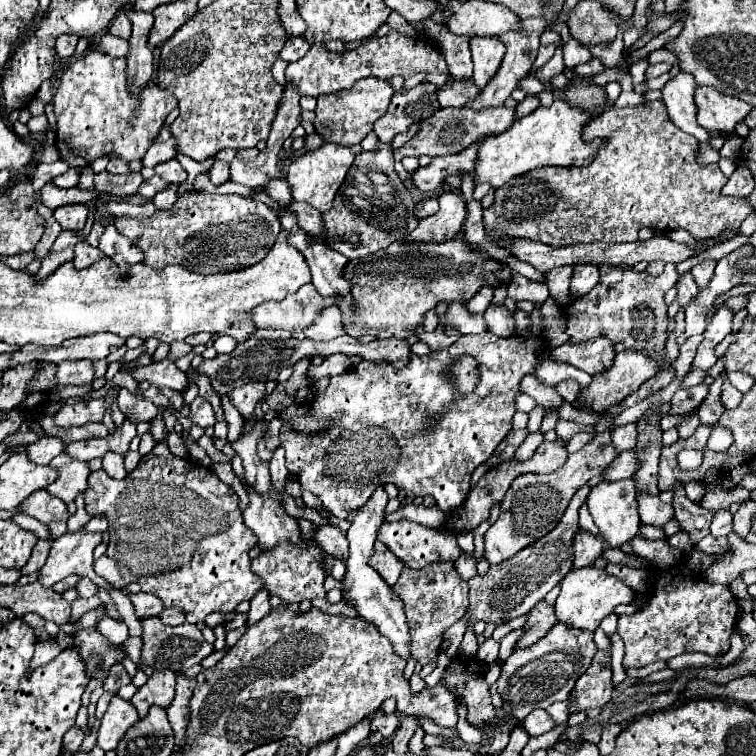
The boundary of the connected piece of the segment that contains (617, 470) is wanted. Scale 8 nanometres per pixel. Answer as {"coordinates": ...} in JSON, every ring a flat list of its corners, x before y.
{"coordinates":[[633,451,621,453,609,467,607,473,603,473,605,481,621,481,621,479,631,479,635,473,635,465,637,465,637,457]]}

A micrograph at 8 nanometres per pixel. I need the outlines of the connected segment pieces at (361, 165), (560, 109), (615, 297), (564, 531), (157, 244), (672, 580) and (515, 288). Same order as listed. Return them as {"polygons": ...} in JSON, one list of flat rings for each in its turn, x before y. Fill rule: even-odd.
{"polygons":[[[379,143,375,151,363,151,355,157,339,193,335,195,333,209,323,213,325,235,331,237,333,249,347,259,365,257,379,249,387,249,389,243,397,239,407,239,417,227,413,209,413,195,393,169,391,143],[351,233,359,233,359,245,347,245,347,241,343,241,343,237,351,237]],[[555,99,551,107,537,107,527,117,515,121,511,129,501,135,487,137,479,147,477,157,477,183,487,181,493,189,507,183,511,177,523,175,531,169,545,165,559,167,585,167,593,161,597,147,603,145,605,139,595,139,591,143,583,141,583,127,591,121,591,113,579,107,573,107,565,99]],[[667,263,661,277,651,277,645,271,637,273,631,267,601,265,599,283,579,301,571,303,567,313,567,335,571,343,583,343,595,337,607,337,611,343,623,343,629,349,639,349,647,357,655,357,659,371,665,369,665,343,667,343,667,305,663,295,679,279,677,265]],[[583,485,571,503,567,505,565,515,561,517,559,525,547,533,547,537,541,537,535,541,535,545,529,545,527,549,521,549,511,557,511,561,503,561,499,565,491,565,487,575,475,575,469,579,469,607,467,607,467,627,473,627,479,621,485,621,487,625,505,625,521,615,525,615,531,607,535,607,557,583,561,577,565,577,573,567,573,535,579,529,577,511,581,503,587,499,589,487]],[[189,191,171,209,159,209,147,219,115,219,115,227,143,251,143,265,153,269,181,265,197,273,251,267,269,253,281,231,277,213,269,205,241,195,213,195,207,191]],[[683,559,679,565,673,565,671,569,657,569,651,565,653,571,653,589,651,595,647,597,643,609,635,611,633,615,621,615,617,633,621,635,625,643,625,657,623,657,623,667,635,667,641,669,653,661,669,661,675,655,687,653,687,651,701,651,707,655,721,655,729,649,729,637,733,633,739,605,737,597,729,591,729,587,721,583,709,583,695,569,687,565]],[[513,273,513,279,507,287,507,295,513,301,531,301,535,305,541,305,549,297,549,291,547,291,545,285,531,281,531,279,527,279,519,273]]]}

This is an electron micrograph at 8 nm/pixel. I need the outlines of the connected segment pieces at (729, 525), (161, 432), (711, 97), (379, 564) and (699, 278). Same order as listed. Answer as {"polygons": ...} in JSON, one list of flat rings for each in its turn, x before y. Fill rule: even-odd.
{"polygons":[[[719,511,713,517,711,523,711,535,713,537,727,537,733,531,733,515,729,511]],[[158,413,158,415,150,421,151,428,149,433,152,434,154,439,158,441,164,441,168,431,166,430,163,418,162,418,162,413]],[[697,87,695,91,697,121,709,133,735,133,735,125,743,121,751,105,737,97,727,97,709,87]],[[375,541,375,553,371,555,369,565,387,581,387,585,395,585,403,569,403,561,399,561,399,557,395,557,381,541]],[[707,259,707,261,703,261,703,263,699,263,699,265,695,265,695,267,691,269,691,273,693,273,693,277,695,277,695,283,699,285,699,289,705,287,705,285,711,281,711,275,713,275,715,265,717,265,715,259]]]}

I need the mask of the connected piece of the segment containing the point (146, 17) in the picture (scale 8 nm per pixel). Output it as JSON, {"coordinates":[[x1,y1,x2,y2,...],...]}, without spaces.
{"coordinates":[[125,9,125,15,133,23,127,55,127,85,131,85,131,93,139,93,139,89,143,89,153,75,153,53,147,43,153,27,153,15,133,9]]}

